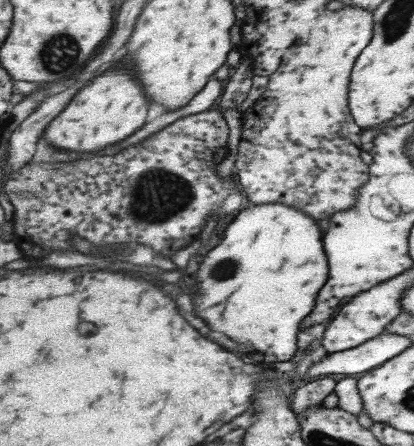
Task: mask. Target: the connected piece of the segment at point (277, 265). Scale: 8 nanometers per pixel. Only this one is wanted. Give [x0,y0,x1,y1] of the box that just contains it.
[191,204,327,366]

